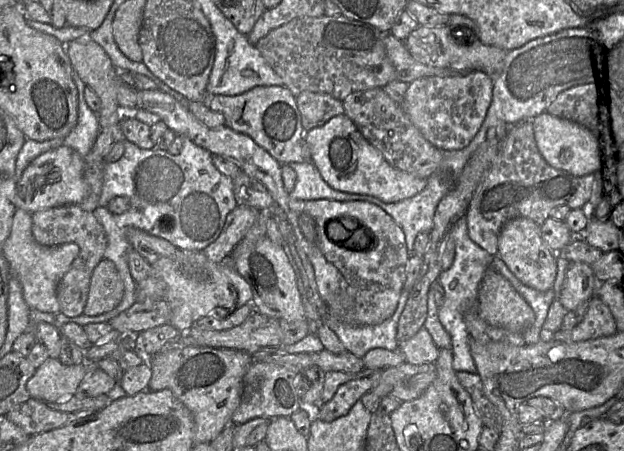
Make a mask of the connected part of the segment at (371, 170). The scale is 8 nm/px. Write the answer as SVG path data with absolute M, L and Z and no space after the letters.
M344 113L332 117L322 126L305 130L304 143L309 149L310 161L333 189L371 195L385 203L394 203L419 193L426 186L427 178L391 166Z

